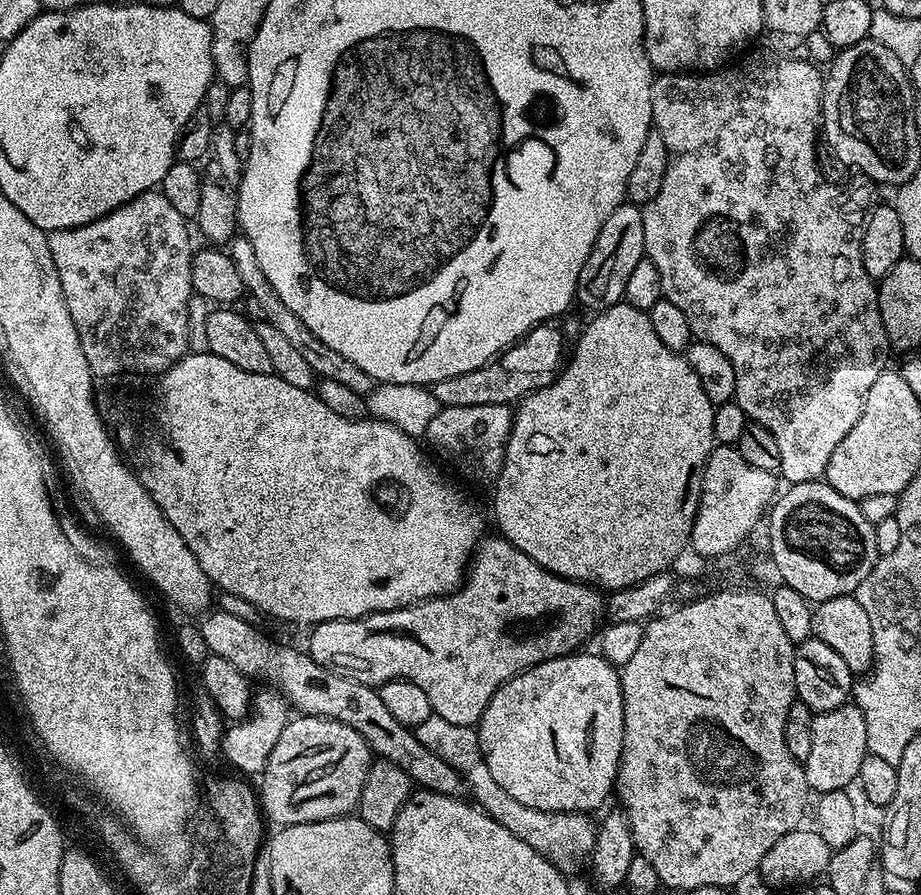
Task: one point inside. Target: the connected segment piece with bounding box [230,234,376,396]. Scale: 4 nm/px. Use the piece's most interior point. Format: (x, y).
(325, 362)

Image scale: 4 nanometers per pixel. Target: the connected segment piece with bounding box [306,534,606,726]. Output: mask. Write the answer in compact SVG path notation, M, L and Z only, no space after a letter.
M493 535L493 540L485 539L474 553L474 559L466 573L463 584L454 592L449 592L447 596L436 596L433 600L423 600L421 604L412 604L409 608L395 608L389 612L375 612L369 616L363 616L361 620L331 620L315 625L308 632L308 643L306 651L308 655L331 672L343 672L349 676L355 676L364 684L379 686L391 680L409 680L414 682L414 686L419 686L426 693L426 698L430 698L430 706L435 715L446 718L446 722L455 724L475 725L480 716L486 710L490 698L505 684L510 678L514 678L519 672L525 672L527 668L538 666L547 660L553 660L559 656L570 656L581 647L583 640L588 640L597 635L598 629L602 624L602 613L606 608L606 600L597 589L590 584L577 584L574 580L567 580L561 576L555 576L552 572L547 572L534 558L522 554L510 541L503 536Z

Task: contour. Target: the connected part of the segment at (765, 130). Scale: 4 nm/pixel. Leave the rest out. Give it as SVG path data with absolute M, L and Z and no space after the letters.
M751 52L747 53L749 56L741 64L734 65L735 63L733 63L731 66L725 66L715 72L660 74L653 79L652 123L655 131L662 134L662 142L666 142L668 165L666 166L666 178L662 178L662 190L658 190L658 194L654 194L652 201L643 205L642 238L644 239L646 259L654 262L654 266L658 266L658 278L662 278L662 290L664 291L663 299L674 302L674 306L678 306L678 310L682 310L682 314L686 314L686 322L690 322L690 330L696 340L704 340L710 346L718 346L718 350L722 350L722 354L726 354L726 358L730 358L730 366L734 366L734 382L736 383L734 402L738 406L742 406L742 410L748 415L751 423L766 426L766 430L770 430L770 434L774 434L774 439L778 442L778 450L782 457L779 475L781 477L785 476L788 479L787 483L793 485L823 477L826 466L830 462L830 454L834 454L838 442L842 442L842 438L846 438L846 434L850 434L850 430L854 430L858 418L862 418L862 410L866 402L866 394L870 394L870 386L874 386L878 374L886 371L887 364L884 363L888 360L890 345L886 334L886 326L882 326L882 314L878 310L878 284L877 281L870 278L870 274L866 274L866 266L862 262L862 250L859 242L856 241L856 228L852 225L852 220L847 220L843 210L838 207L836 192L832 192L832 188L828 188L828 184L824 184L824 180L820 180L820 176L816 176L816 168L812 168L812 128L822 128L820 102L824 99L824 76L821 69L819 72L810 61L795 60L792 56L775 56L772 52Z

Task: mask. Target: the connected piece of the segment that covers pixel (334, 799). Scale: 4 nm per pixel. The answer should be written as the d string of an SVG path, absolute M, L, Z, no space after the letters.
M303 714L289 719L282 734L278 734L278 742L274 742L274 750L270 750L270 758L262 773L264 781L258 784L258 799L263 815L271 823L273 820L276 826L309 824L349 815L359 805L362 786L366 782L366 774L370 770L373 759L374 753L366 738L362 738L358 730L342 722Z

